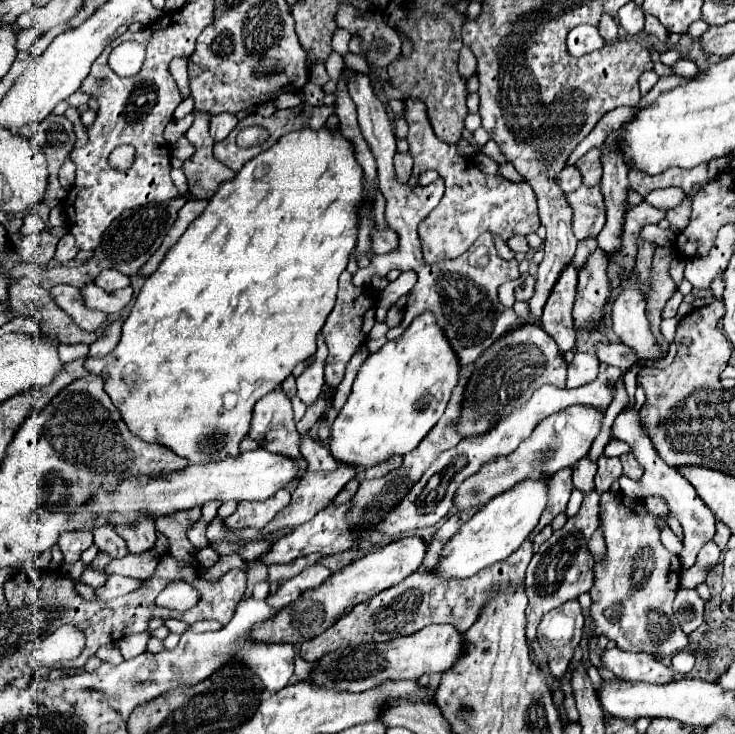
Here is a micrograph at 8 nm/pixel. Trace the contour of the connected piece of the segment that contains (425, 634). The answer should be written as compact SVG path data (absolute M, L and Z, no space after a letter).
M430 625L420 629L414 635L398 637L388 643L362 643L358 647L338 649L326 653L318 659L318 665L312 667L308 683L318 687L336 689L336 691L366 691L382 685L384 681L398 681L398 679L420 679L422 675L430 673L444 673L448 671L464 651L462 635L450 625Z

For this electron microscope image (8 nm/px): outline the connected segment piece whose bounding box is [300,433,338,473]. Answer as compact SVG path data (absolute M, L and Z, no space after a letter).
M308 433L300 437L300 451L302 451L302 455L306 457L308 467L310 467L312 471L328 473L328 471L338 469L338 463L336 463L334 457L330 455L330 451L328 451L322 443L318 443L316 439L312 439Z

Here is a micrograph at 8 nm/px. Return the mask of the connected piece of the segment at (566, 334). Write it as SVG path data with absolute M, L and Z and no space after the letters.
M570 265L566 271L562 271L558 283L552 289L552 295L548 297L548 303L544 307L542 315L542 329L558 343L562 353L566 353L570 347L574 347L576 331L572 323L572 305L576 296L576 269Z

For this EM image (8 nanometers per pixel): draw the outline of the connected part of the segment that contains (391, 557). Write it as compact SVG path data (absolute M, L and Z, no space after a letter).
M406 537L400 541L392 541L386 547L368 553L366 557L352 561L350 565L332 573L332 577L326 579L326 583L302 593L302 597L298 597L294 603L282 607L274 617L256 623L252 627L252 641L300 645L308 639L318 637L320 633L330 629L342 615L350 613L354 609L354 605L372 599L380 591L384 591L384 589L400 583L408 575L412 575L420 567L424 553L426 553L426 543L422 539Z

